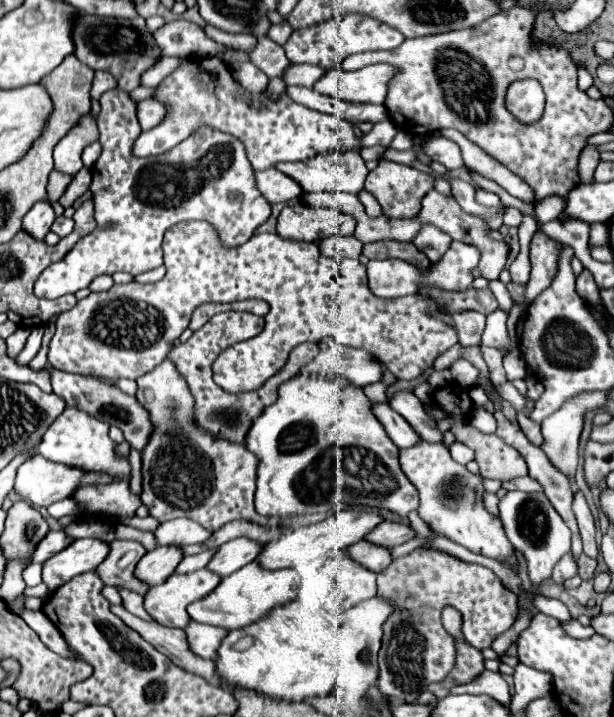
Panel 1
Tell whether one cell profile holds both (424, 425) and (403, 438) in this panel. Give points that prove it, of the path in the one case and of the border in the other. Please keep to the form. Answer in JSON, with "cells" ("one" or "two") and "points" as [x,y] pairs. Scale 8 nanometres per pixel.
{"cells":"two","points":[[387,402],[410,424],[421,439]]}

